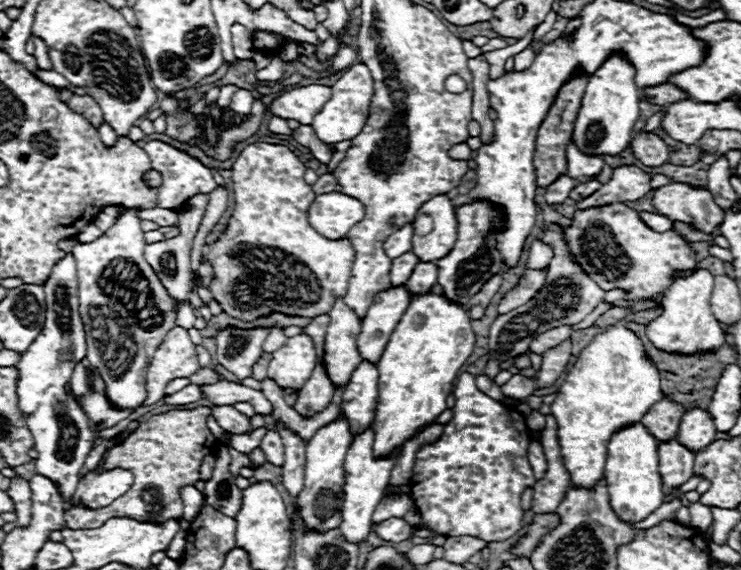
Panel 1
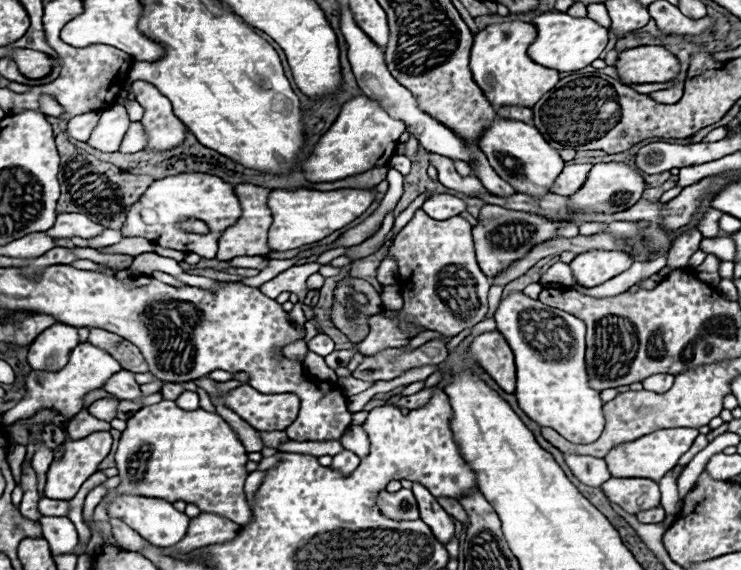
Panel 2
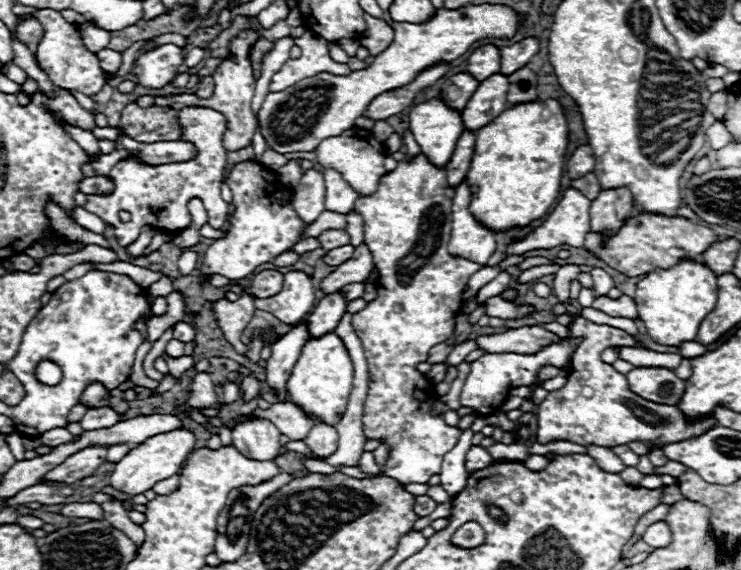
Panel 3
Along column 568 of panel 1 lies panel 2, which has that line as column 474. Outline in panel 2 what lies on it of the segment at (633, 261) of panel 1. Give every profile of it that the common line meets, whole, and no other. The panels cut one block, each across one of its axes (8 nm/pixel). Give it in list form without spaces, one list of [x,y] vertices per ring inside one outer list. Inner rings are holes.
[[[484,204],[480,208],[478,224],[472,228],[478,264],[488,278],[494,278],[494,276],[502,274],[510,264],[524,258],[534,246],[556,238],[556,230],[566,228],[570,224],[572,222],[554,222],[554,220],[548,220],[538,214],[516,212],[516,210],[508,210],[508,208],[494,206],[494,204]]]

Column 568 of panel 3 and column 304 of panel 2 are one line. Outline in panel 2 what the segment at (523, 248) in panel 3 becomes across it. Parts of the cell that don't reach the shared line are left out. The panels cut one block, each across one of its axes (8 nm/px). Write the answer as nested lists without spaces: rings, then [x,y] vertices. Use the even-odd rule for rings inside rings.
[[[340,188],[330,192],[320,190],[272,190],[268,196],[268,208],[272,210],[272,226],[268,232],[268,246],[274,252],[294,250],[306,244],[320,242],[328,234],[340,230],[342,226],[356,220],[374,202],[374,188]]]

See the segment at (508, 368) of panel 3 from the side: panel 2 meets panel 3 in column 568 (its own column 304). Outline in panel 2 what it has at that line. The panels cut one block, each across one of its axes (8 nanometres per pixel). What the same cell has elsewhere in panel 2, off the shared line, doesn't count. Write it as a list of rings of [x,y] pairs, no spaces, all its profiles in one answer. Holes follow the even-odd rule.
[[[304,340],[286,346],[284,354],[290,356],[290,358],[294,358],[294,360],[304,360],[304,356],[306,356],[306,344],[304,344]]]

